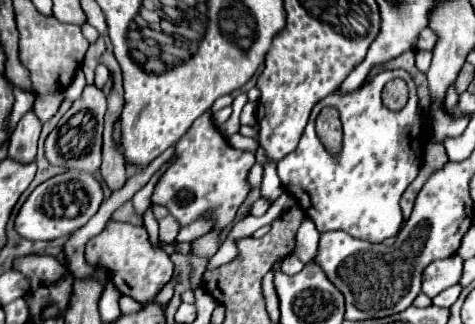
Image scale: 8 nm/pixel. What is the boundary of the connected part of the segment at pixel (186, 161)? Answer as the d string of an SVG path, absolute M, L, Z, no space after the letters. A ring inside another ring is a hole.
M210 111L200 115L174 147L174 157L154 187L152 203L164 205L180 227L194 223L204 213L212 213L212 233L220 233L234 221L238 207L250 191L246 175L254 163L254 153L230 147L224 133L210 119Z

